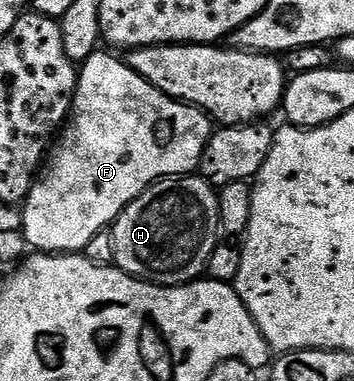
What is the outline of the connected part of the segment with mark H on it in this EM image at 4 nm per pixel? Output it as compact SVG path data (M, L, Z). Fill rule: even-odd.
M200 175L162 177L144 189L125 208L111 226L113 265L132 277L149 280L152 285L188 285L198 280L217 249L217 236L222 236L218 190Z

